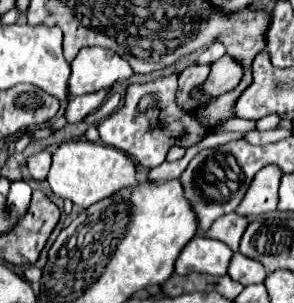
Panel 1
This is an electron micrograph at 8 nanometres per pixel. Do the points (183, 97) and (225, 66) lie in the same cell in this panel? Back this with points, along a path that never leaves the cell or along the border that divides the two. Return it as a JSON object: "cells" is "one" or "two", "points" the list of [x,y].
{"cells":"two","points":[[199,88],[199,86],[202,83],[204,83],[204,81],[208,78],[208,75],[210,74],[211,64]]}

